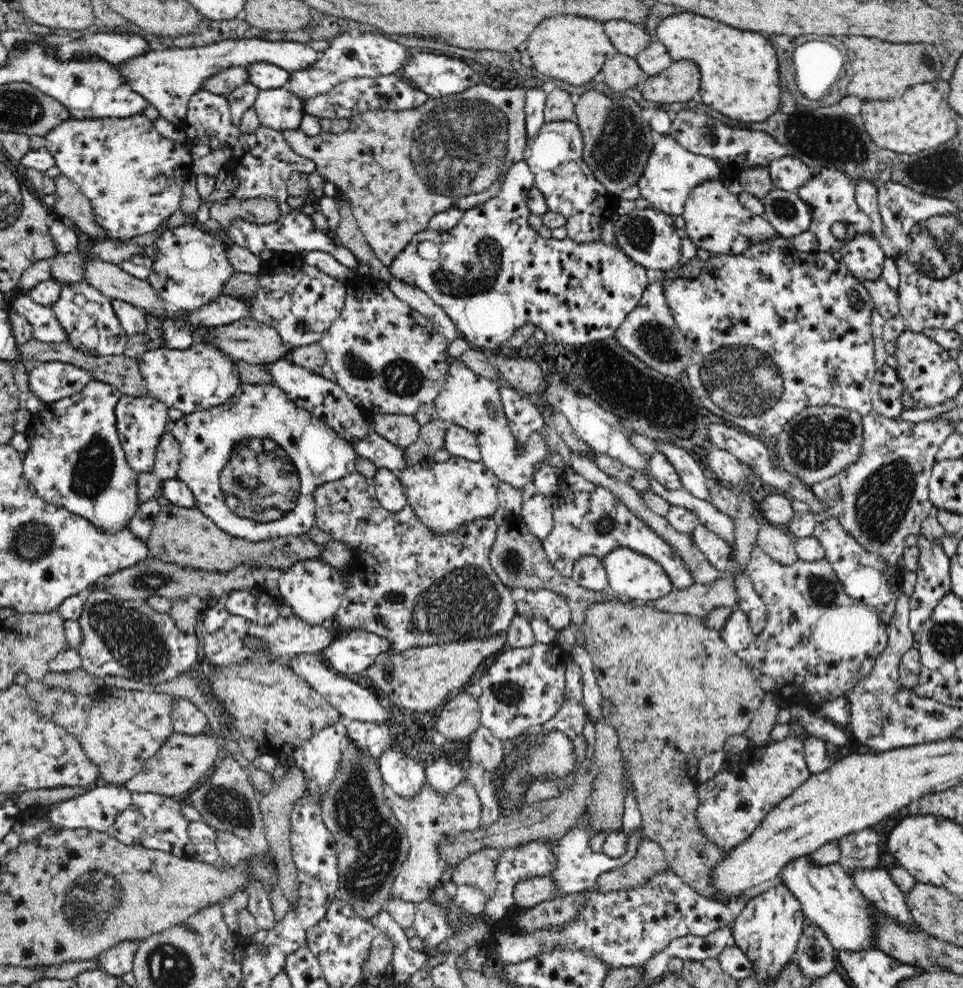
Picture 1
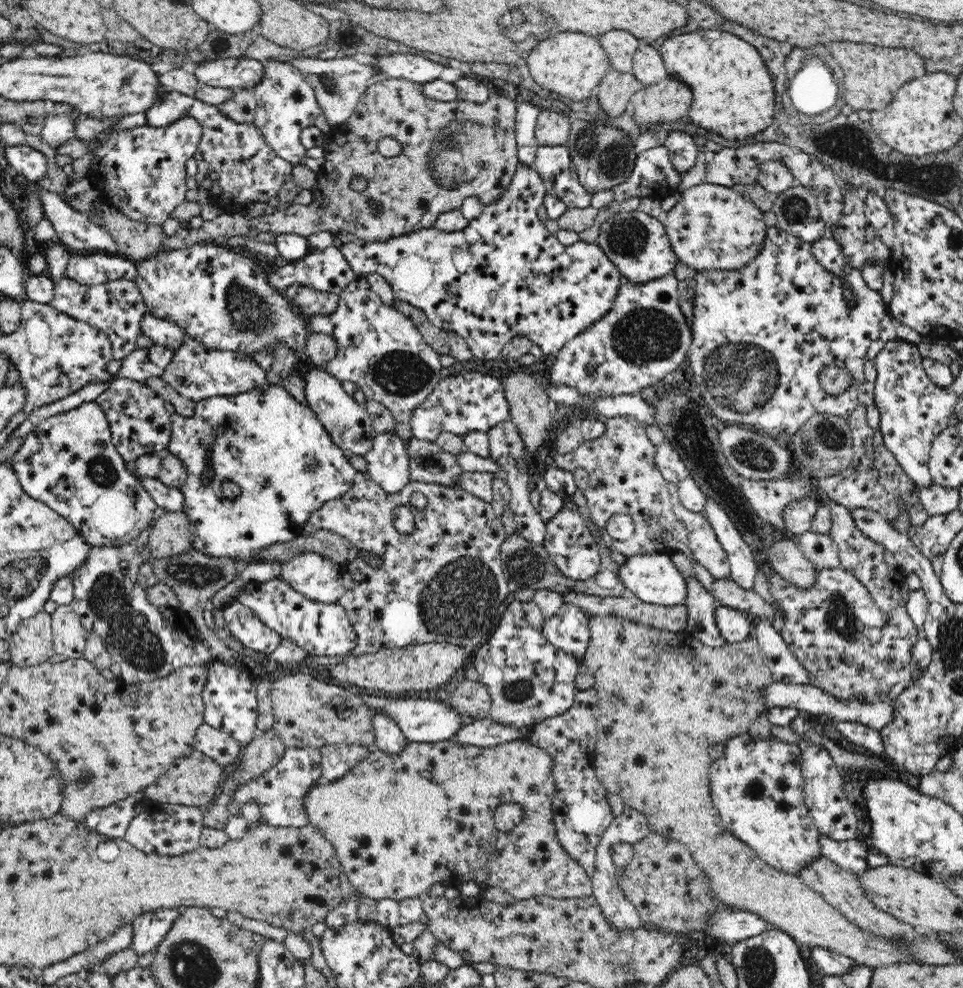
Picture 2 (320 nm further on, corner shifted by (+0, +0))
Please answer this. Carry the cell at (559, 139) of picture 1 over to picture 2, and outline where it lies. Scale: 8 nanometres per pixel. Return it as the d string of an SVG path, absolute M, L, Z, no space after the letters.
M539 146L533 168L540 175L546 194L558 197L568 209L591 205L592 194L578 181L567 146Z

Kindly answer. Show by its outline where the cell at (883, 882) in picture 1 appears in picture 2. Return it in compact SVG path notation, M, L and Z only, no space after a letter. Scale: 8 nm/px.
M820 835L818 840L821 854L833 860L844 870L855 875L860 874L862 870L868 870L866 852L870 851L870 845L862 841L860 837L855 840L838 841Z

